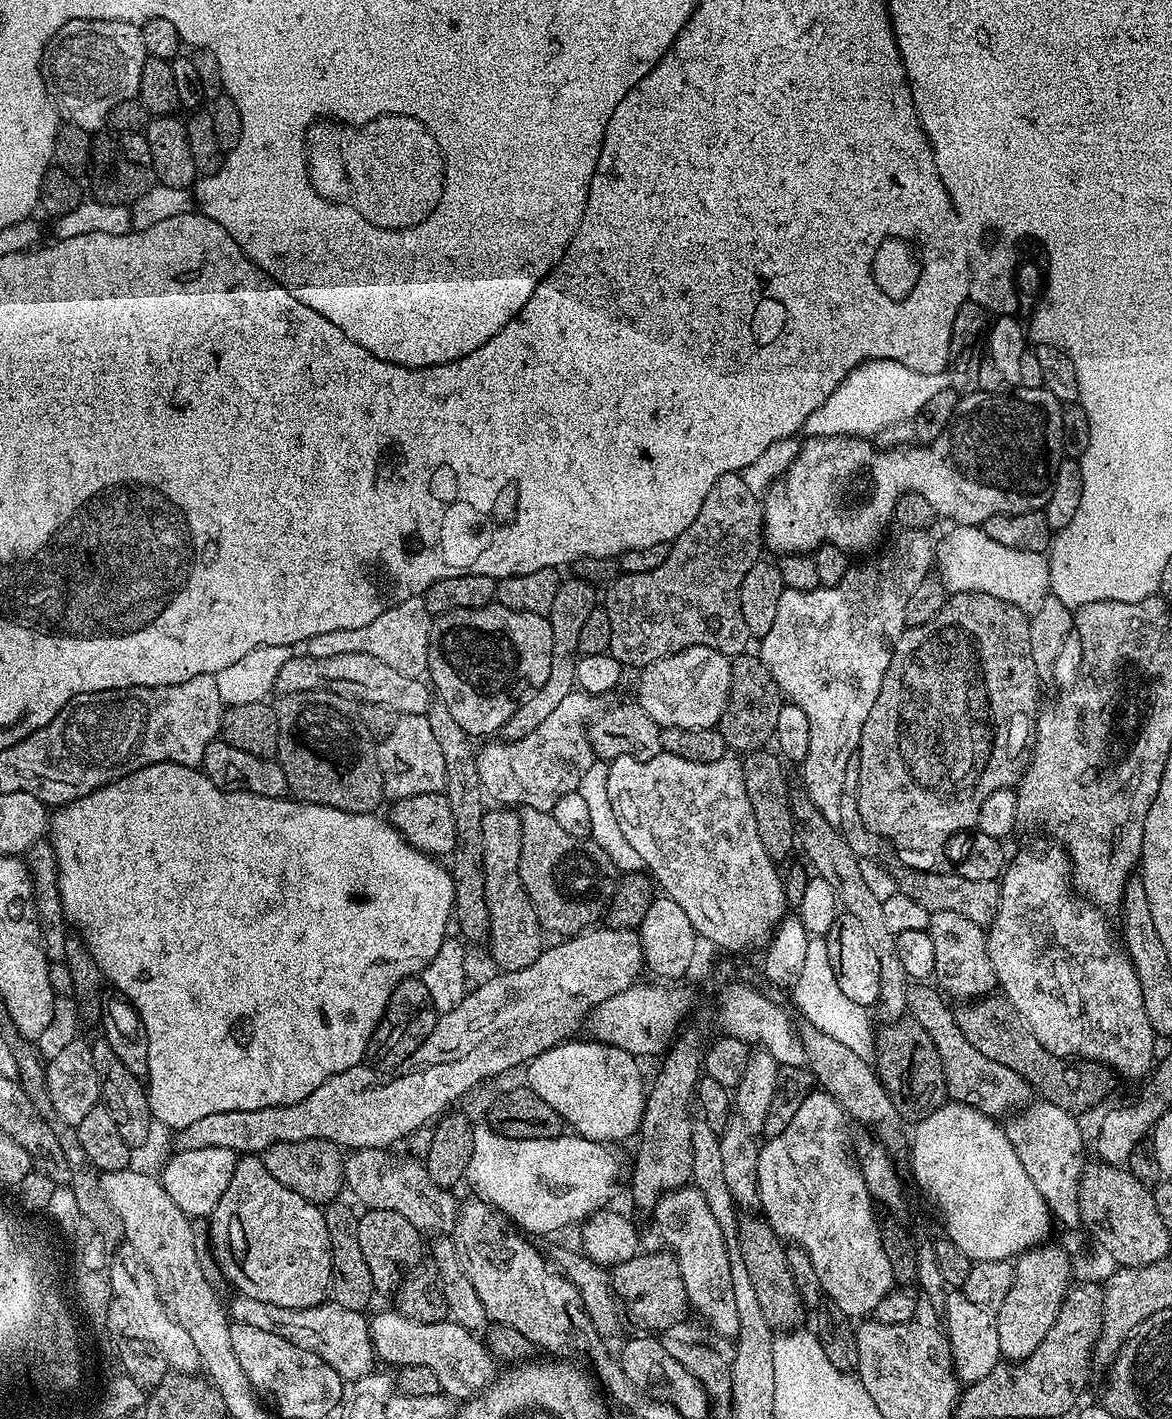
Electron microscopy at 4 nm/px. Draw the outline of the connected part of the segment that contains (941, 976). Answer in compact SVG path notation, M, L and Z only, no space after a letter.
M942 910L929 915L926 930L934 942L934 980L945 997L956 1002L971 1002L997 991L996 971L988 957L988 938L981 925L962 918L962 914Z

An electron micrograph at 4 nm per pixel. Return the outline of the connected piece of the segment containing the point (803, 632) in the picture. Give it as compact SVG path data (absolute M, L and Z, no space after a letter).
M906 528L899 534L901 536L877 560L868 560L865 564L853 563L846 570L842 582L838 582L834 586L829 588L821 586L814 590L785 588L782 598L778 598L778 614L774 617L774 626L770 626L770 634L766 634L759 641L760 649L758 649L758 655L770 670L774 682L778 682L781 693L791 703L797 704L805 712L806 719L810 722L810 750L806 750L806 758L802 761L804 788L808 791L805 792L806 798L820 811L822 818L826 818L835 825L839 825L842 818L842 794L846 786L846 766L850 762L850 758L857 755L860 739L862 738L862 726L866 726L866 718L870 715L870 710L874 706L874 698L878 698L878 690L882 690L882 678L886 678L886 670L890 666L890 658L892 657L894 646L906 627L904 623L906 602L910 598L910 594L914 594L918 582L922 582L922 578L929 576L934 568L934 544L933 541L928 541L927 535L929 533L927 531L918 528Z

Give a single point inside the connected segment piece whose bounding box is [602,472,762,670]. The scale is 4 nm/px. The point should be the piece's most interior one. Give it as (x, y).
(693, 599)

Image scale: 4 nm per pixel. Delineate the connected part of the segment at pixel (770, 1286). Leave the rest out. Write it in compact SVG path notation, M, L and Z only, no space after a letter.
M744 1214L737 1219L737 1234L742 1262L750 1273L750 1282L754 1282L754 1295L766 1314L766 1322L773 1330L791 1330L801 1323L806 1305L800 1299L794 1278L790 1274L788 1253L785 1241L776 1235L775 1230L760 1214Z

